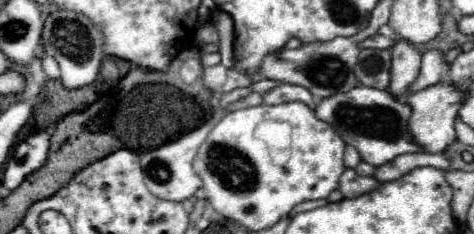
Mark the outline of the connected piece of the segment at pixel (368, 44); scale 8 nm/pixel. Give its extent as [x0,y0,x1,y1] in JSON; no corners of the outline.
[360,34,396,50]

